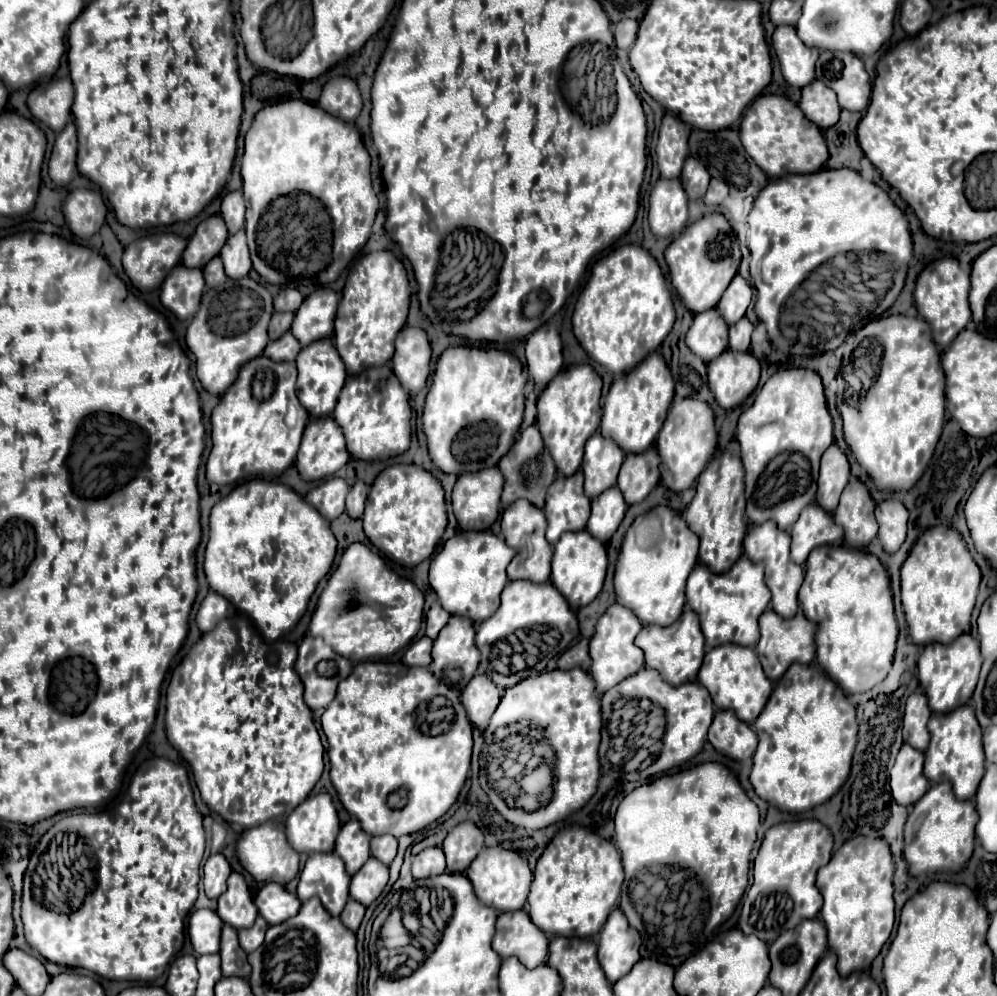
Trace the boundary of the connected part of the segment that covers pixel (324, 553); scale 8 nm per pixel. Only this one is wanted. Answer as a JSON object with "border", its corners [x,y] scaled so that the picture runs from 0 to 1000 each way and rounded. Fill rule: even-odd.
{"border":[[[250,483],[234,491],[222,501],[212,513],[212,537],[206,553],[206,577],[210,589],[230,601],[240,613],[248,615],[264,642],[278,644],[290,636],[304,615],[308,613],[310,601],[316,595],[320,583],[332,573],[338,541],[330,531],[330,523],[304,503],[292,489],[272,483]]]}

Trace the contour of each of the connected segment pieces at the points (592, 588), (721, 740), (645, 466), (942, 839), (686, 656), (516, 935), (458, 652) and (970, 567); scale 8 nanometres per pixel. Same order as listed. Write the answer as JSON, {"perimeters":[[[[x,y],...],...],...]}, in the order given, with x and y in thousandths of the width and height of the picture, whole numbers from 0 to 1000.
{"perimeters":[[[[577,533],[577,535],[565,537],[565,541],[561,541],[561,545],[557,545],[555,551],[557,551],[557,555],[555,555],[553,585],[569,601],[569,605],[573,607],[575,613],[591,607],[601,597],[601,593],[605,591],[605,585],[607,585],[609,567],[611,567],[607,547],[601,545],[601,541],[597,541],[589,533]]],[[[719,714],[713,726],[711,746],[723,758],[735,764],[745,764],[757,756],[759,738],[749,726],[741,726],[733,714]]],[[[657,451],[649,453],[649,457],[629,457],[619,481],[619,489],[623,491],[629,507],[643,505],[659,485],[661,457]]],[[[954,786],[936,788],[922,806],[916,808],[914,820],[908,828],[908,864],[914,881],[940,874],[964,874],[976,858],[978,828],[982,824],[976,804],[964,804],[958,800]]],[[[691,609],[673,630],[647,628],[637,642],[637,648],[647,656],[647,668],[659,672],[665,682],[669,682],[669,686],[699,686],[699,676],[707,660],[707,638],[701,630],[701,617],[697,617],[697,613],[693,613]]],[[[525,913],[501,919],[498,937],[496,937],[496,943],[494,943],[494,953],[501,957],[503,963],[519,961],[529,973],[537,973],[537,971],[541,971],[549,965],[549,951],[551,951],[551,943],[547,941],[545,935],[541,935],[535,929],[535,925],[531,923],[531,919]]],[[[460,617],[444,630],[434,648],[434,666],[430,672],[448,690],[462,694],[480,670],[480,652],[476,650],[476,632],[472,621]]],[[[940,527],[930,531],[904,569],[904,603],[918,648],[954,646],[972,634],[974,615],[980,603],[984,573],[978,567],[968,543],[958,531]]]]}

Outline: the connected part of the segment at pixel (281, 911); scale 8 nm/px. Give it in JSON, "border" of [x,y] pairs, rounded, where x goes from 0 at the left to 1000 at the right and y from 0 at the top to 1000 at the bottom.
{"border":[[[266,887],[256,901],[256,909],[260,913],[260,919],[270,929],[280,929],[300,915],[302,905],[286,891],[280,891],[278,887]]]}

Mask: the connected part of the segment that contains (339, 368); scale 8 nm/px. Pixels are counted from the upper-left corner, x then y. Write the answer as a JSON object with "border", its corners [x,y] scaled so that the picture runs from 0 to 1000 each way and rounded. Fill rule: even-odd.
{"border":[[[320,340],[320,342],[304,348],[300,354],[300,360],[298,360],[298,370],[300,370],[298,399],[300,399],[300,405],[308,411],[308,415],[314,419],[328,419],[330,415],[334,415],[334,411],[338,407],[338,399],[340,399],[346,379],[348,379],[344,362],[340,360],[340,354],[336,352],[334,342]]]}

